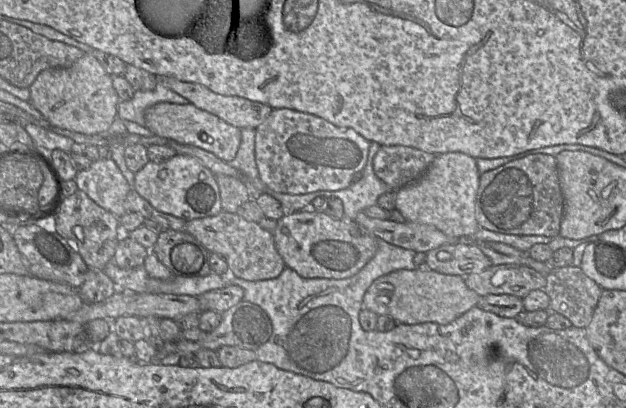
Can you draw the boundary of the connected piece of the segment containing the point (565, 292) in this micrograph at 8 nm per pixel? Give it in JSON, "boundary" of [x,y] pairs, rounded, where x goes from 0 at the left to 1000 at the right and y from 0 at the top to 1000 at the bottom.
{"boundary":[[[915,650],[882,657],[871,681],[867,711],[879,730],[875,760],[899,772],[914,799],[936,804],[963,708]]]}

